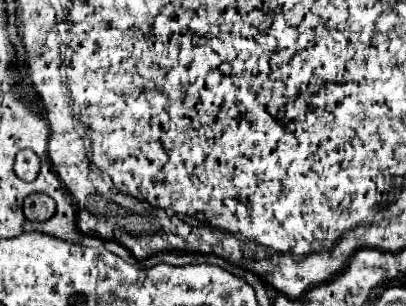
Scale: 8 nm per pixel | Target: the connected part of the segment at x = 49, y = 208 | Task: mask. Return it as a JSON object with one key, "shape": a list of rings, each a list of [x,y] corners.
{"shape":[[[32,193],[24,199],[24,215],[28,221],[48,221],[54,215],[56,203],[44,193]]]}

